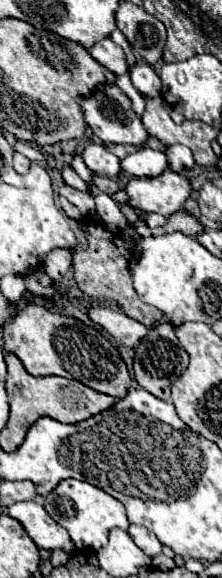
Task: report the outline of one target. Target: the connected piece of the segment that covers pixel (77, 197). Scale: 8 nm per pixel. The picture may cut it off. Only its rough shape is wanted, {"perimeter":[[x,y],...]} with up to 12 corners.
{"perimeter":[[62,186],[64,194],[83,217],[96,212],[94,199],[71,186]]}

